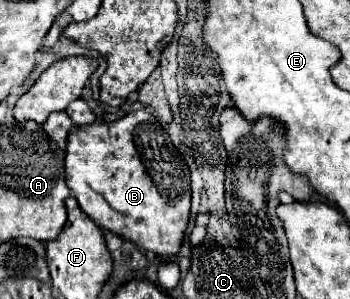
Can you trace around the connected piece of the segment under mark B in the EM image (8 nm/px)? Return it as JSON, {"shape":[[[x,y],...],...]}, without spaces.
{"shape":[[[136,110],[116,122],[90,124],[72,132],[66,142],[66,184],[80,208],[102,230],[110,230],[136,244],[142,252],[152,252],[160,258],[178,254],[190,218],[190,170],[152,114]]]}

